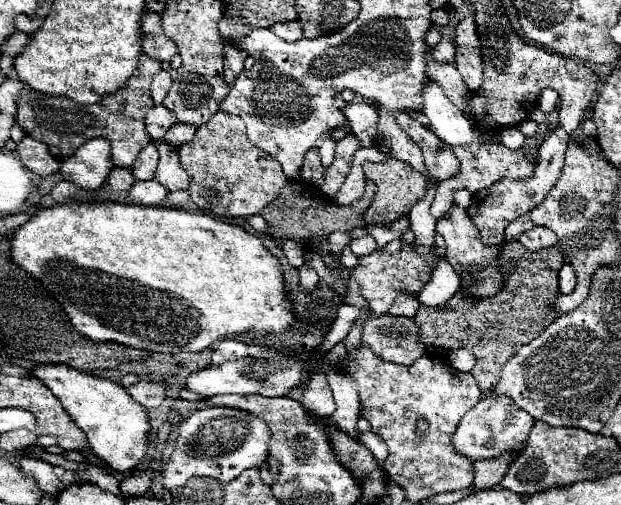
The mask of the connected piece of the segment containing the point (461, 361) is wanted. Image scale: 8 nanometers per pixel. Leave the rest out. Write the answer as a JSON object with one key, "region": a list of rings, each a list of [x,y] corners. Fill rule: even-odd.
{"region":[[[450,350],[448,352],[448,362],[454,370],[460,370],[460,372],[470,372],[476,364],[476,356],[470,354],[468,350]]]}

